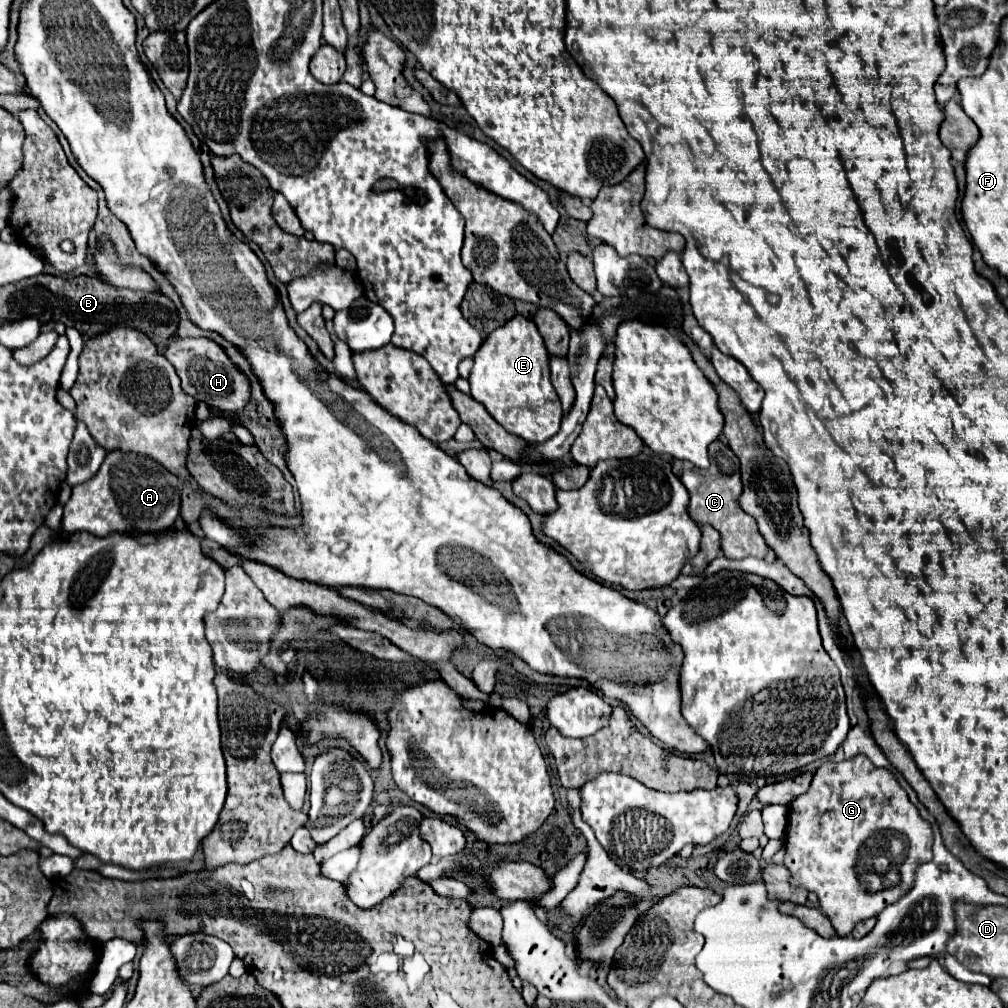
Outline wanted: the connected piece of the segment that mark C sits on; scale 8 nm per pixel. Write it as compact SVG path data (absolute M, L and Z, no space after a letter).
M722 440L712 442L710 450L714 450L714 456L712 456L710 468L706 468L706 470L700 470L688 462L672 460L674 474L682 480L682 484L690 492L690 508L688 508L690 518L700 526L712 526L720 532L722 552L726 558L742 560L742 558L754 556L754 558L762 558L766 562L774 562L776 552L766 544L766 540L758 532L756 520L750 514L746 514L738 504L738 498L742 494L742 478L740 478L738 466L732 472L728 472L730 468L724 466L724 460L730 456L730 450L726 448L726 444Z

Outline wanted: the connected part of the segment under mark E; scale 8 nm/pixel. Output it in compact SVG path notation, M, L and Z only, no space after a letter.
M516 314L500 330L488 334L474 354L474 368L470 372L472 398L478 400L496 422L508 432L524 438L530 444L540 444L560 430L562 408L554 386L550 384L550 354L542 342L536 324Z

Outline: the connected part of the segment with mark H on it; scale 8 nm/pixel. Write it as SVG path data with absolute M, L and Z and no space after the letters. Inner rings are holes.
M176 338L172 340L164 356L172 366L176 368L182 388L196 400L196 402L206 402L210 408L218 408L222 412L240 412L246 408L250 402L250 380L248 376L228 358L224 348L216 344L210 338ZM208 360L208 362L204 362Z

